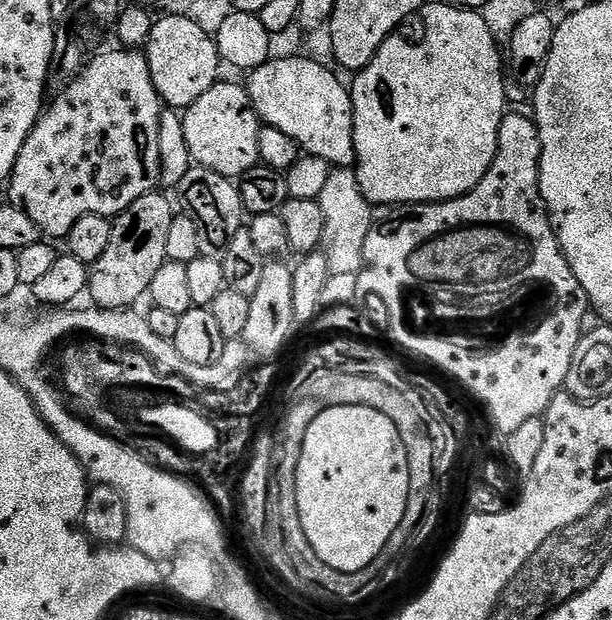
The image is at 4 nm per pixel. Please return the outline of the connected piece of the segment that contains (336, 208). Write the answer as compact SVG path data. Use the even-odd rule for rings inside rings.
M338 166L330 169L327 184L317 202L323 208L323 253L328 261L330 275L337 273L360 274L364 269L363 248L367 244L367 232L375 221L374 207L361 191L361 179L356 169Z

